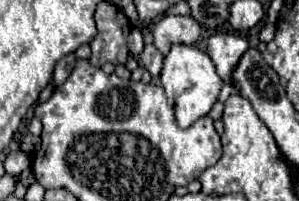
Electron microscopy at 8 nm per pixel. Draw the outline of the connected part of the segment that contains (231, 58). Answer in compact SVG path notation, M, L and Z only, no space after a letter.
M214 33L208 37L208 47L206 53L210 55L210 59L214 61L218 75L224 81L224 87L218 96L218 100L222 103L236 93L232 81L230 81L230 73L236 67L236 63L240 61L240 57L244 55L244 51L248 49L248 41L242 39L240 35L234 33Z

